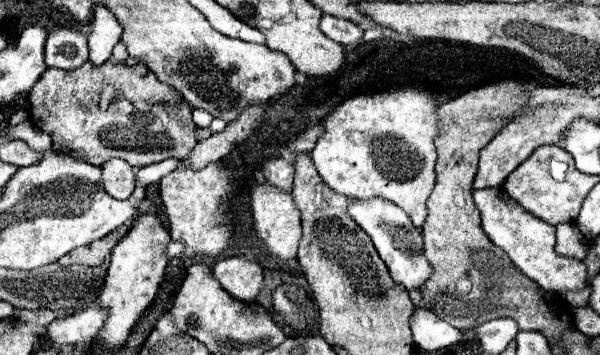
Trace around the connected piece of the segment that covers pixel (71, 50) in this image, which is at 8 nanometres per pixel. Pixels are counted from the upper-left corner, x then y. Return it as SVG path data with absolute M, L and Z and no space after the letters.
M54 29L46 41L46 65L76 69L88 61L88 37L76 29Z

